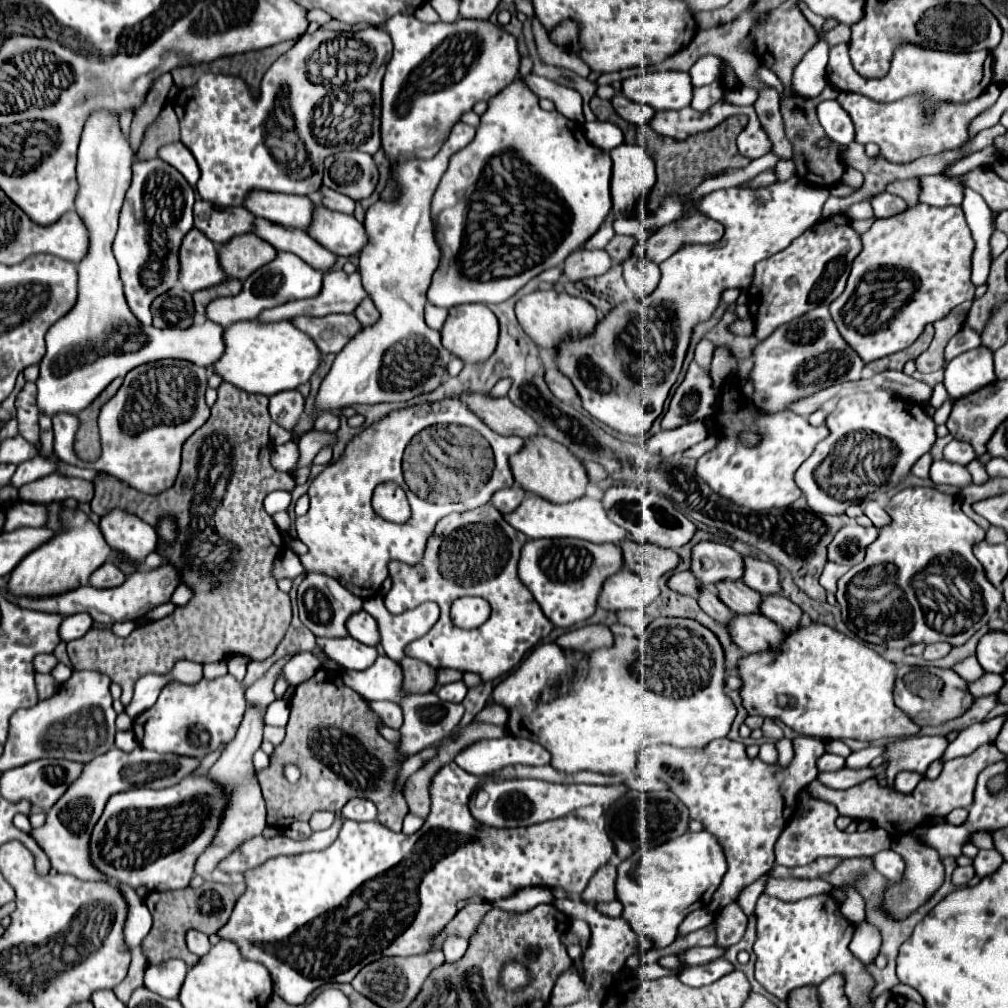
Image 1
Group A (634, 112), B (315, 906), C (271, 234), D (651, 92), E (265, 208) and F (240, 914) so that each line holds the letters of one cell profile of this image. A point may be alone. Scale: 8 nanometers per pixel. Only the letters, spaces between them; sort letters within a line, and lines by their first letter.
A
B F
C
D
E

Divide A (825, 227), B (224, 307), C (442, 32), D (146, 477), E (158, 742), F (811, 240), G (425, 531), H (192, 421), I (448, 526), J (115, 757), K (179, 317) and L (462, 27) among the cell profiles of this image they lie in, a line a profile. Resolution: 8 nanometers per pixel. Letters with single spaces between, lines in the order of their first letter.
A F
B
C L
D H
E
G
I
J
K

